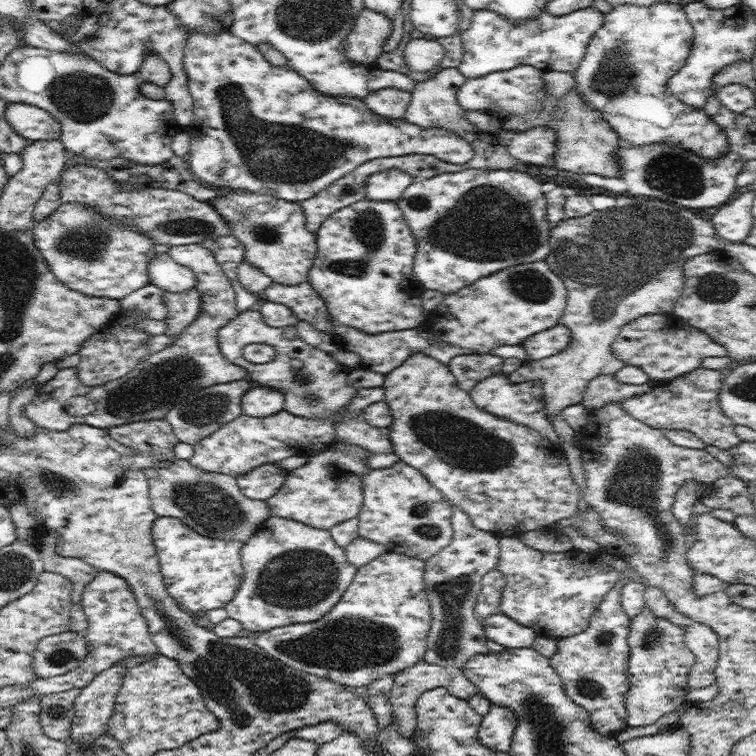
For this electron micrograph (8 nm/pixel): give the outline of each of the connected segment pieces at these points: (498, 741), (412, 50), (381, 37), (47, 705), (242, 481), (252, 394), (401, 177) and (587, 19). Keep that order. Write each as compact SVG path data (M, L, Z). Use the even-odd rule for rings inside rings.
M493 704L479 726L479 741L492 750L508 753L516 725L517 714L511 708Z
M426 38L410 40L406 50L403 51L406 65L410 65L412 71L422 73L440 65L445 55L444 48L436 40Z
M362 9L354 30L346 36L347 58L360 65L375 63L392 32L390 20L378 12Z
M75 688L42 696L39 719L46 736L69 743L72 721L75 715L74 701L80 691L81 689Z
M276 463L263 464L235 479L244 496L252 500L268 501L282 487L288 471L289 468Z
M250 387L242 399L242 412L262 418L280 412L285 405L285 396L270 387Z
M398 168L384 170L365 182L365 198L375 201L397 201L412 184L413 176Z
M593 6L566 16L552 16L544 11L536 20L530 20L522 26L512 24L508 18L496 12L475 10L470 27L463 34L463 57L457 68L464 79L484 77L522 65L534 66L543 72L573 73L578 69L593 35L602 25L604 14Z

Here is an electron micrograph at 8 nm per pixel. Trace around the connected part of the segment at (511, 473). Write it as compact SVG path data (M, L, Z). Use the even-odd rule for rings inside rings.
M417 352L409 356L400 367L394 368L392 372L385 375L382 387L385 390L385 401L388 403L391 415L394 417L393 423L388 430L395 454L398 455L400 461L417 468L426 476L432 487L438 488L438 492L450 502L450 505L460 507L462 512L466 512L466 516L470 518L470 524L474 528L494 533L500 539L502 537L519 537L522 533L528 531L553 526L560 520L571 521L576 516L576 508L582 503L582 493L580 488L574 484L574 477L570 472L567 458L562 451L558 450L558 447L547 438L545 439L537 430L528 428L523 424L516 424L513 420L504 420L493 412L486 412L478 408L469 393L458 386L457 380L448 365L432 359L431 356L425 355L423 352Z

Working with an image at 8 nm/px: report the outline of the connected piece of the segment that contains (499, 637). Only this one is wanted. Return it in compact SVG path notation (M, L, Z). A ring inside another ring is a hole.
M502 612L491 615L481 620L481 625L488 639L502 644L506 649L533 646L538 636L532 628L519 624Z

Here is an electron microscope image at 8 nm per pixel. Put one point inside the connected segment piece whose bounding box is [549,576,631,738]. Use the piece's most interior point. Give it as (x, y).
(593, 665)

